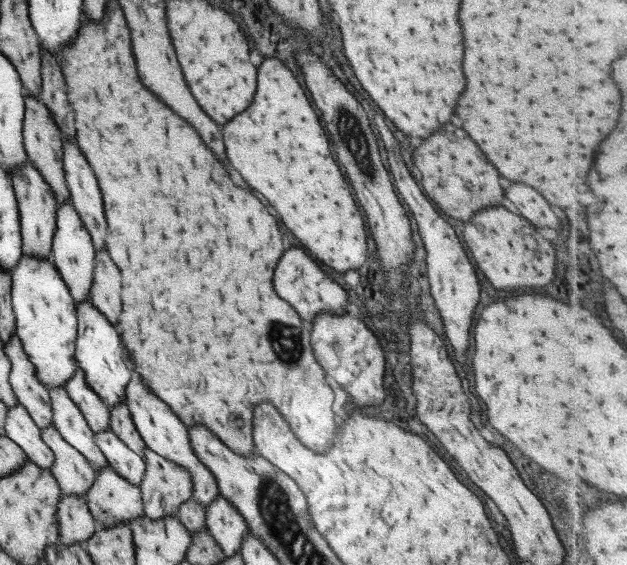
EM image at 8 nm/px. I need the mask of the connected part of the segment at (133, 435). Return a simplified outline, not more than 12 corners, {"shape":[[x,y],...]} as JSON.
{"shape":[[125,401],[109,407],[110,429],[142,459],[146,444]]}

